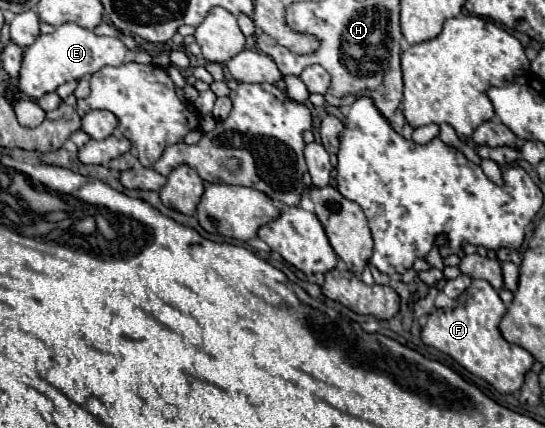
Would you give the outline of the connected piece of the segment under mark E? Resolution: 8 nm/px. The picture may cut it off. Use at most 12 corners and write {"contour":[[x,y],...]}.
{"contour":[[73,22],[23,48],[17,86],[29,98],[121,66],[121,38]]}

